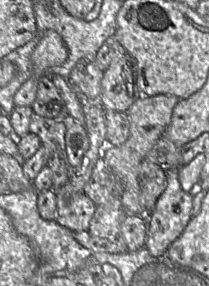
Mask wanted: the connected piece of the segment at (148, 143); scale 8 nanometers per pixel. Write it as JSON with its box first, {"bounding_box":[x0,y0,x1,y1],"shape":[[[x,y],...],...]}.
{"bounding_box":[101,95,179,215],"shape":[[[174,95],[140,96],[126,112],[130,122],[129,138],[119,146],[107,146],[101,159],[116,175],[123,186],[121,196],[122,209],[126,214],[144,215],[142,206],[142,191],[139,185],[138,173],[141,162],[147,158],[148,152],[155,143],[164,136],[170,124],[174,106],[179,98]]]}

